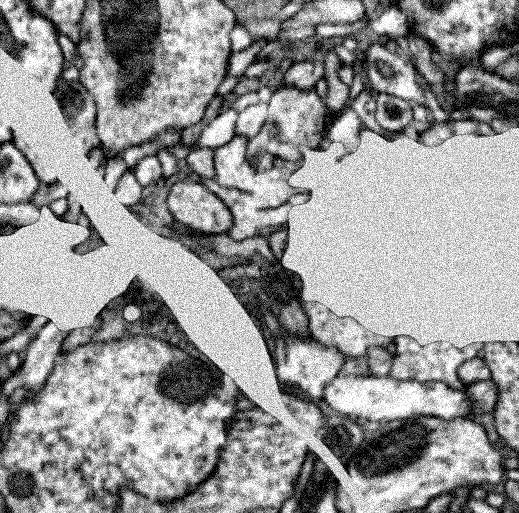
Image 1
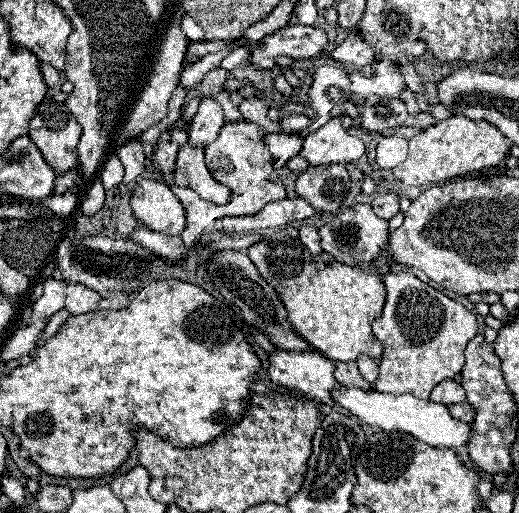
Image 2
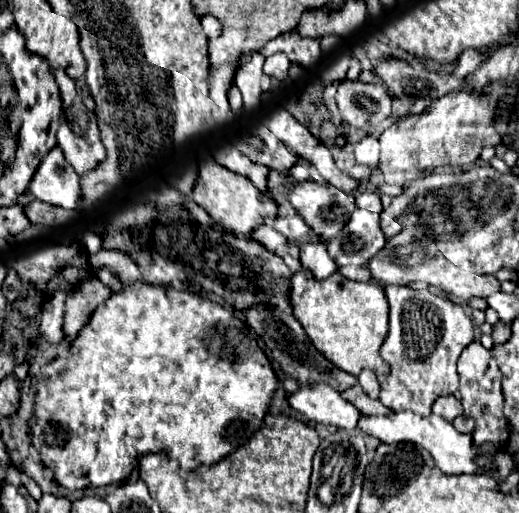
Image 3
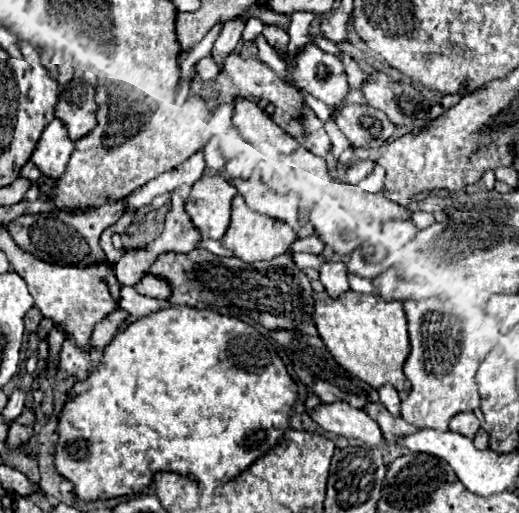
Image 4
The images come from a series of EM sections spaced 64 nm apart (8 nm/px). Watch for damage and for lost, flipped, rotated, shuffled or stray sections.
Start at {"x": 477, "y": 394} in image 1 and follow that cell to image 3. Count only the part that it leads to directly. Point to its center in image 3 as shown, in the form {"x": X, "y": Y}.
{"x": 464, "y": 424}

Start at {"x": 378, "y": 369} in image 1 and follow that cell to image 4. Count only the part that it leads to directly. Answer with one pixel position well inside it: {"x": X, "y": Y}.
{"x": 391, "y": 398}

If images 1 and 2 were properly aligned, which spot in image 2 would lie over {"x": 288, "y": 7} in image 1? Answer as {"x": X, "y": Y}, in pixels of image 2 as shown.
{"x": 241, "y": 36}

